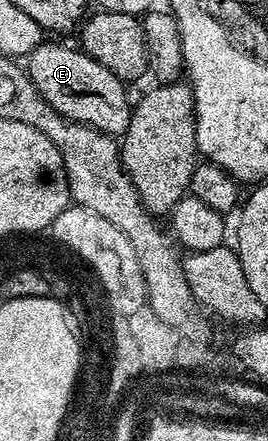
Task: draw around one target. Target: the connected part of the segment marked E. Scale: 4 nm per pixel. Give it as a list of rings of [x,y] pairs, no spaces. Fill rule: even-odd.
[[[38,44],[25,58],[24,68],[36,91],[60,115],[70,121],[78,121],[81,125],[91,125],[102,133],[125,133],[132,112],[125,94],[127,86],[113,71],[81,48]]]

